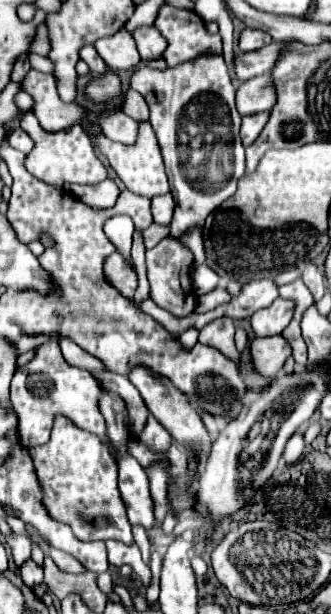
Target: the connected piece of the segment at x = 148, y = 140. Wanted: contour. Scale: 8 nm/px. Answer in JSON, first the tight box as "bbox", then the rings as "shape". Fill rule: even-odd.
{"bbox":[85,122,169,198],"shape":[[[139,122],[139,134],[137,134],[137,142],[133,146],[125,146],[119,142],[111,142],[107,140],[107,136],[99,130],[97,124],[87,124],[85,126],[89,138],[93,140],[93,144],[101,150],[101,154],[107,158],[109,166],[115,170],[115,174],[119,176],[119,180],[127,186],[127,190],[153,198],[157,194],[165,194],[169,192],[169,182],[167,182],[167,174],[165,174],[165,164],[163,164],[163,156],[155,138],[155,132],[151,128],[149,122]]]}

